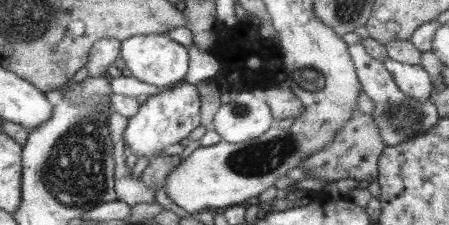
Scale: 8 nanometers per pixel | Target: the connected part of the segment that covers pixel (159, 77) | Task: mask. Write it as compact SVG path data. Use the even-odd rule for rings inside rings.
M167 34L140 35L122 41L122 58L126 68L136 80L156 86L164 90L164 86L174 84L186 76L188 70L189 48L171 40Z

